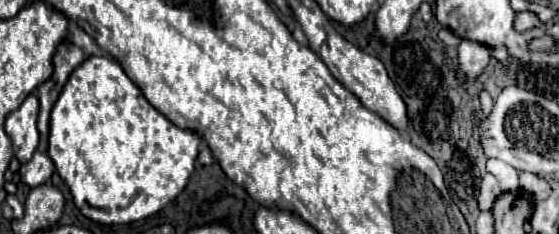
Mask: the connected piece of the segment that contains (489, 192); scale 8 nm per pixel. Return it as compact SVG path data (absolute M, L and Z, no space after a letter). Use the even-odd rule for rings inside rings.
M486 174L482 178L482 186L480 186L480 196L478 196L478 206L480 210L490 210L494 200L502 194L500 186L498 186L498 180L492 176L492 174Z

